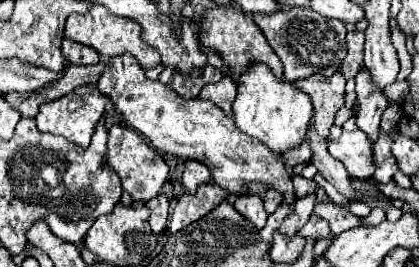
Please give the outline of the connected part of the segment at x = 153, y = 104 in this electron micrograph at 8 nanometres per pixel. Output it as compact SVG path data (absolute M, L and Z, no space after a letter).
M119 55L107 59L107 69L97 83L97 89L111 99L123 119L135 131L145 135L159 153L205 163L211 169L213 181L223 189L231 189L233 193L243 193L245 183L255 181L283 191L285 203L295 203L293 183L285 171L281 155L275 155L261 141L255 141L253 137L247 137L243 131L235 129L231 117L227 117L211 101L203 101L199 97L183 99L169 85L147 79L135 57Z

